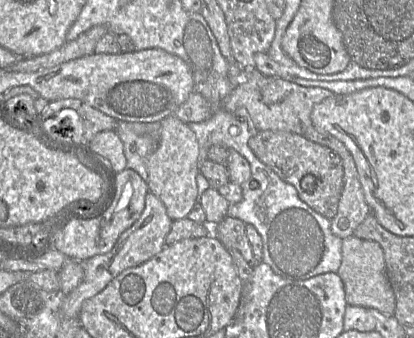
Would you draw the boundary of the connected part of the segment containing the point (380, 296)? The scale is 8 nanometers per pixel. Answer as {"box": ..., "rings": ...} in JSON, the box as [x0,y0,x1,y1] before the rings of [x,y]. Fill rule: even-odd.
{"box":[337,236,395,316],"rings":[[[349,236],[342,241],[342,259],[337,272],[345,288],[348,305],[374,308],[386,316],[393,316],[395,294],[386,274],[382,247],[375,241]]]}

